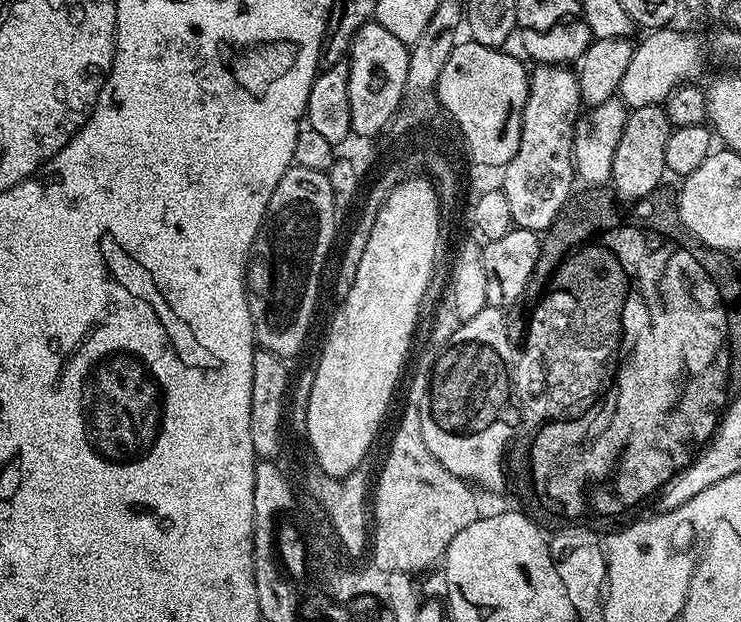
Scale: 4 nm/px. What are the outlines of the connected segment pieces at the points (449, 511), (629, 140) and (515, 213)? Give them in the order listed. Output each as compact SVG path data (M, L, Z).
M416 402L410 403L400 416L400 425L392 436L392 445L380 468L380 477L374 480L371 563L384 574L417 574L431 564L439 565L455 536L478 519L476 496L471 490L469 481L449 474L446 466L442 466L442 462L430 454L426 438L422 438L419 406Z
M661 105L642 106L629 111L622 138L618 138L618 150L614 150L614 166L610 181L615 195L621 201L643 201L661 187L660 179L666 176L666 142L670 142L672 130L670 118Z
M536 64L531 69L528 77L528 97L526 98L526 106L522 110L522 138L518 146L518 154L514 154L514 158L510 158L510 162L505 164L502 169L504 175L504 184L502 183L502 190L506 194L506 202L510 206L510 218L513 225L517 228L525 228L537 234L547 232L549 226L560 215L560 211L564 209L565 204L572 199L574 195L574 187L572 183L577 183L578 177L576 174L576 164L572 161L572 147L574 146L574 130L576 129L576 122L582 112L582 101L580 99L580 87L578 86L578 78L575 71L571 67L563 64Z

